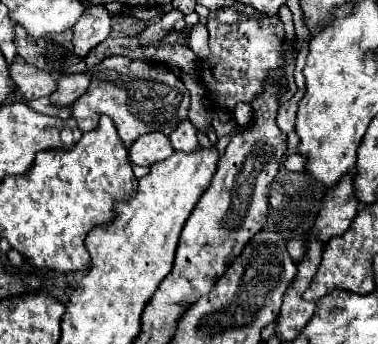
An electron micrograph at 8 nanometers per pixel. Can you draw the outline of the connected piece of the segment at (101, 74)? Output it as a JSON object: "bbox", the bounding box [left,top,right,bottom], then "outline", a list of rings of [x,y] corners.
{"bbox":[73,57,189,149],"outline":[[[105,57],[89,73],[89,91],[73,103],[73,117],[81,131],[93,131],[101,115],[109,115],[123,145],[129,149],[137,137],[153,131],[171,135],[179,123],[189,119],[189,91],[167,65],[129,57]]]}

